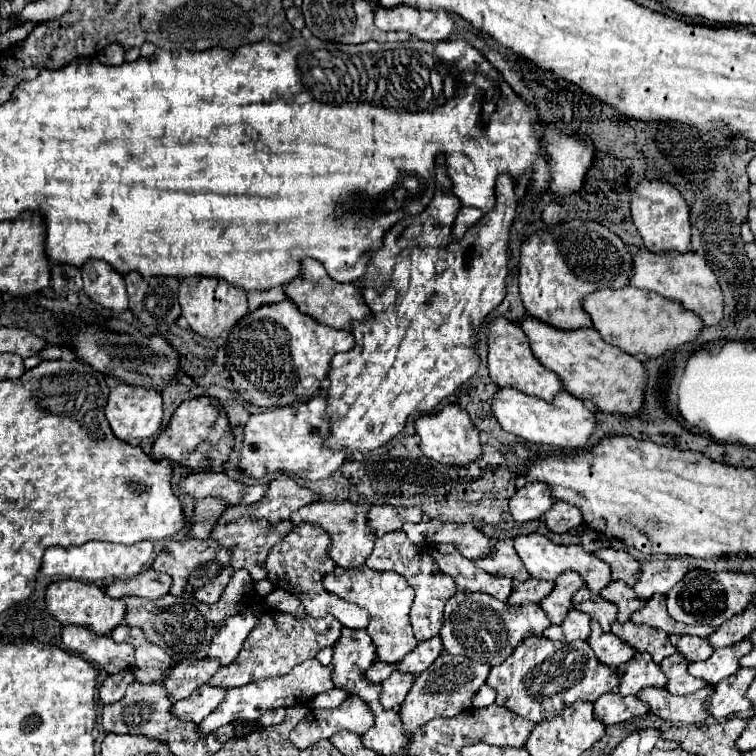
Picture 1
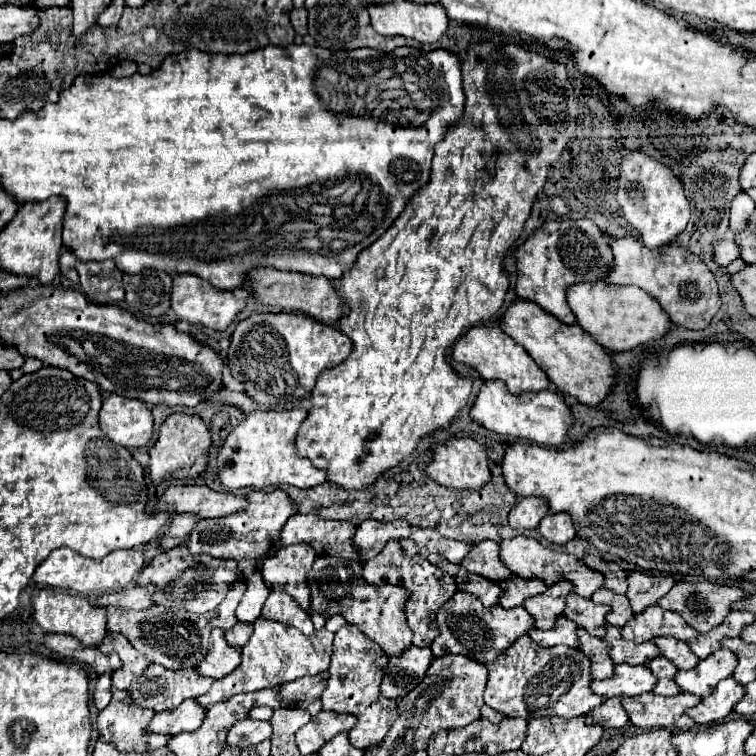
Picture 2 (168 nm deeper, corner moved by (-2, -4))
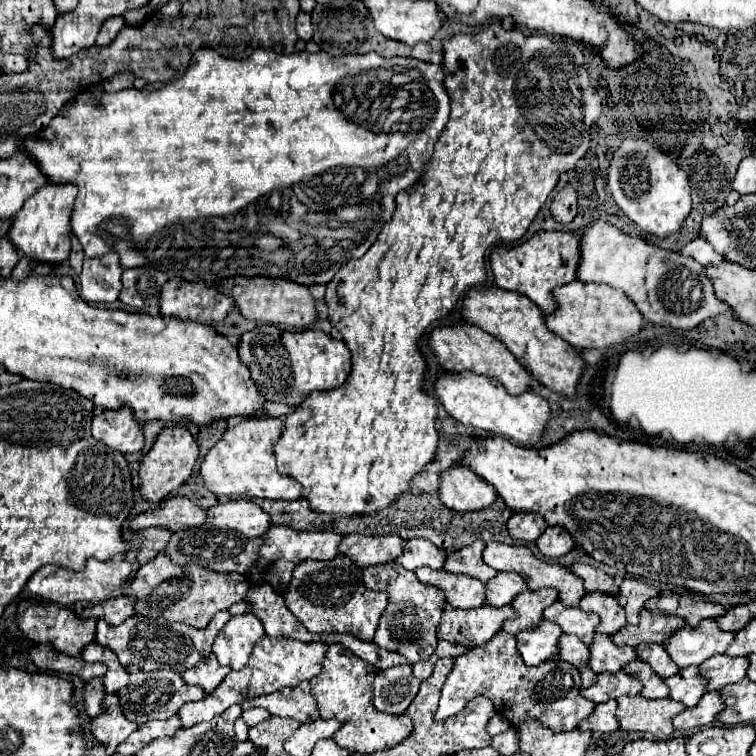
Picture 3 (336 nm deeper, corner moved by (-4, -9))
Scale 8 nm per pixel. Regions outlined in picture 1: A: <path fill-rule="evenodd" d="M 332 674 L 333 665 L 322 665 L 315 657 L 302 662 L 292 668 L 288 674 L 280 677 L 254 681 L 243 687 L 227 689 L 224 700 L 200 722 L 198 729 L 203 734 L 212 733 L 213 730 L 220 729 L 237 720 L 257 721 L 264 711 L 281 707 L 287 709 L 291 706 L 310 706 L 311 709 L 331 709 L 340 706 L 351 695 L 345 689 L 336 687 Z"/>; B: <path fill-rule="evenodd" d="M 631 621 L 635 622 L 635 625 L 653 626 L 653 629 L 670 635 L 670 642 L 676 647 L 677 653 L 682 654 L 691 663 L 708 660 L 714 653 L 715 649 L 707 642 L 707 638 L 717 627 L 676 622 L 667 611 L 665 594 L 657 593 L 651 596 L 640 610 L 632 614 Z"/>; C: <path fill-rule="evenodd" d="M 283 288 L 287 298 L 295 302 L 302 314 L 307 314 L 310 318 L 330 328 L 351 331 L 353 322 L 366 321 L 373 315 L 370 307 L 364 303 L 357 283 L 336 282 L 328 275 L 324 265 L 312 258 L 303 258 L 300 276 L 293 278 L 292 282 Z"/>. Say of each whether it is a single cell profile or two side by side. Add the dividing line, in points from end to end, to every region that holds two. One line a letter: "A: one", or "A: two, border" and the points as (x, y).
A: two, border (336, 688), (334, 687), (331, 690), (319, 693), (310, 701), (310, 705)
B: two, border (670, 635), (673, 633), (688, 633), (706, 639)
C: one

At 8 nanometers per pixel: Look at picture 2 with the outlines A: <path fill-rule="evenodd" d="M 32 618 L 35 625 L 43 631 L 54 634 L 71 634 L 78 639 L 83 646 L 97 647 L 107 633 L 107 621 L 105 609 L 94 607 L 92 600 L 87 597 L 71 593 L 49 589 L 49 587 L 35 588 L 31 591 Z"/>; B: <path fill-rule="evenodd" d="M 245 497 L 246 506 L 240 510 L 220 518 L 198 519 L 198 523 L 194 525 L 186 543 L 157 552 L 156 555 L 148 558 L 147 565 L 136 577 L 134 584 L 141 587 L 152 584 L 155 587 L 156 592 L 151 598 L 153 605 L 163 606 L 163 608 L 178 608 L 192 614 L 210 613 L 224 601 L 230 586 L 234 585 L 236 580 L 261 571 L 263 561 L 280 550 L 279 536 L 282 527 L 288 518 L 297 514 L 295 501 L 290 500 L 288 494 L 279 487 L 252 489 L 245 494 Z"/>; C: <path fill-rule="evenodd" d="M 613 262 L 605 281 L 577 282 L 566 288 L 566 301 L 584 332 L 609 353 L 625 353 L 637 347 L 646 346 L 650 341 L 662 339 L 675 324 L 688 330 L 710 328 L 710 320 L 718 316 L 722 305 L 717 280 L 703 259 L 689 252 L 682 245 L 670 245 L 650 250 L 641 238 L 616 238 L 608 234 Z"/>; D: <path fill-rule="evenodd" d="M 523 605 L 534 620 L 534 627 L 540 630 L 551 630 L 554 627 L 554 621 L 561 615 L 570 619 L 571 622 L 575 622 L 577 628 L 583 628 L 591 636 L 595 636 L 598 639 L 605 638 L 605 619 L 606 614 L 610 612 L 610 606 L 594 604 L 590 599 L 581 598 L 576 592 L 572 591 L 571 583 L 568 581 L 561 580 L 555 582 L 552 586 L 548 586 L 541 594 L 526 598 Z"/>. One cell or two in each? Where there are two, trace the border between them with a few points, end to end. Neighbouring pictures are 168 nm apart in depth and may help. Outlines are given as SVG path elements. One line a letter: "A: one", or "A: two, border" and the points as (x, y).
A: one
B: two, border (185, 543), (195, 555), (206, 553), (233, 559), (240, 577)
C: two, border (604, 281), (613, 284), (633, 284), (641, 287), (665, 311), (672, 325)
D: two, border (571, 591), (564, 598), (564, 609), (561, 615)

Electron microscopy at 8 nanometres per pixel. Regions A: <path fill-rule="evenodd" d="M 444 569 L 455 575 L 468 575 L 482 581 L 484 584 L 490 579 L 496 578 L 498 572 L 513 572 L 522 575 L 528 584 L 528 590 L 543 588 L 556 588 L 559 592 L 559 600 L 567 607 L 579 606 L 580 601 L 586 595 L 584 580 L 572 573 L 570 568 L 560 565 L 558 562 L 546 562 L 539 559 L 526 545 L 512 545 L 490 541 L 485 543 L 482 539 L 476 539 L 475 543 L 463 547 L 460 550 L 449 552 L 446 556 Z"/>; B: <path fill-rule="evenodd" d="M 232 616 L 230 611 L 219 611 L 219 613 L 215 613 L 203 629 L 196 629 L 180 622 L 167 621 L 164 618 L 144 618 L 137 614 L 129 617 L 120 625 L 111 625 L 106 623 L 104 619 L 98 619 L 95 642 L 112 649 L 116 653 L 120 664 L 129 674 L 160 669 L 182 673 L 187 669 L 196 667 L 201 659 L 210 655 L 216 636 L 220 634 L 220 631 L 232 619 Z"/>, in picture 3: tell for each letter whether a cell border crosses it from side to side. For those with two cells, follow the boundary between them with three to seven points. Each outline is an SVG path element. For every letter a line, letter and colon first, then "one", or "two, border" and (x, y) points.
A: two, border (486, 543), (482, 552), (482, 558), (486, 563), (499, 571)
B: one

